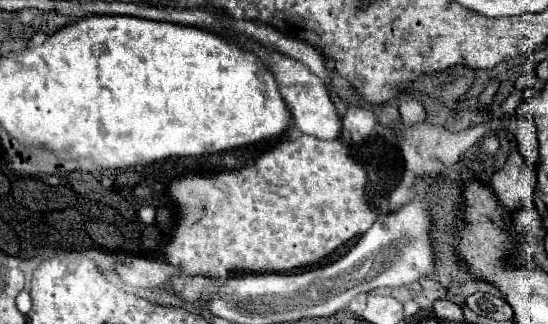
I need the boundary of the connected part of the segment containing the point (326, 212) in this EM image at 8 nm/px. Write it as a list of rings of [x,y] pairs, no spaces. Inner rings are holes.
[[[300,135],[300,137],[294,137],[294,139],[282,141],[274,149],[264,151],[252,163],[248,163],[246,167],[242,167],[238,171],[226,171],[222,175],[212,175],[212,177],[188,175],[188,177],[182,177],[182,179],[174,181],[170,185],[170,195],[178,205],[180,221],[178,221],[178,227],[174,229],[172,241],[164,249],[162,259],[166,263],[178,265],[182,269],[182,273],[186,273],[186,275],[202,273],[202,275],[212,275],[212,277],[216,277],[220,281],[226,281],[234,273],[290,273],[290,271],[302,269],[302,267],[306,267],[310,263],[318,263],[320,259],[330,255],[334,249],[344,245],[354,235],[362,235],[362,233],[366,233],[370,229],[370,225],[376,221],[376,213],[366,203],[364,187],[366,187],[366,171],[358,161],[354,161],[350,157],[348,147],[340,139],[322,141],[322,139],[316,139],[316,137],[310,137],[310,135]]]

